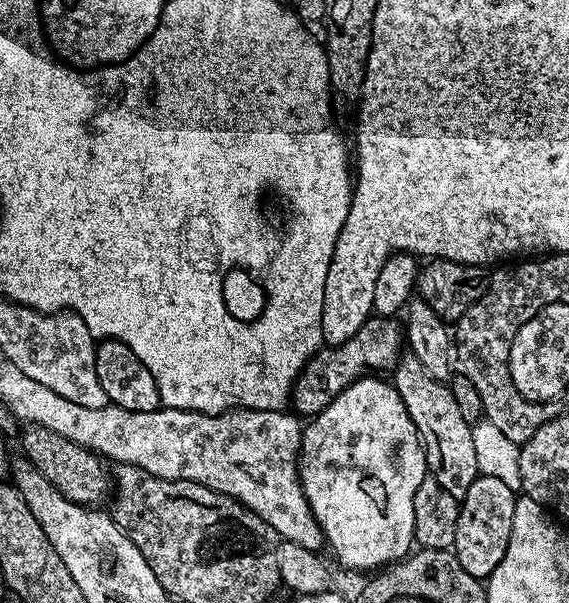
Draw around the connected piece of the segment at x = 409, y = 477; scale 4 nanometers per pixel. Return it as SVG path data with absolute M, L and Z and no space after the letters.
M367 375L352 383L303 428L298 479L322 528L325 544L331 545L339 563L350 569L374 571L402 560L411 552L415 544L412 503L416 487L427 475L426 452L422 450L412 415L408 415L408 407L404 407L404 399L400 399L393 384L381 376Z

